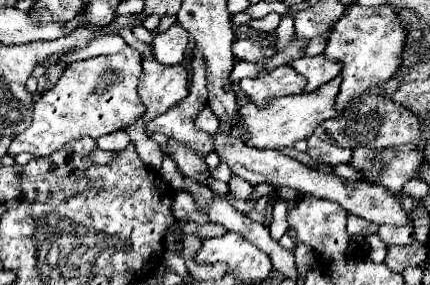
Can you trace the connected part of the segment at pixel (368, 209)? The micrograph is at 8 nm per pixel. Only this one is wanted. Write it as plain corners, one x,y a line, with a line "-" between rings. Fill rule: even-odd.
216,133
216,135
212,135
212,139
214,139
214,151
220,155
220,159
224,159
238,177
244,177
246,181
252,181
254,185
270,183
276,187
290,187
290,189
298,191
300,195
314,195
314,197
322,197
328,201
336,201
348,213
358,215
358,217
362,217
370,223
376,223
376,225
382,225
382,223
406,225
408,223
400,201
394,195
390,195
388,189
384,189
380,185
372,185
372,183
364,183
364,181
348,181
348,179
336,177
334,173
310,169
304,163
290,159
288,155
272,153
270,149
252,149
252,147
246,147
242,141
232,141
232,137
228,137
228,133

